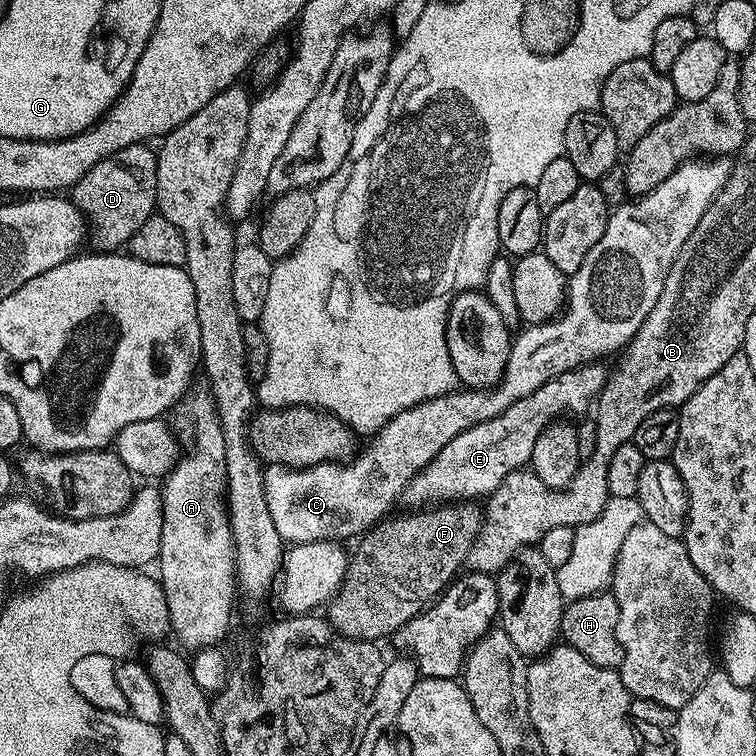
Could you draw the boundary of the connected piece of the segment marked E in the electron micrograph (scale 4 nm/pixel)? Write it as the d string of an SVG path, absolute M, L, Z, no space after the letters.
M597 362L594 364L583 364L580 368L572 368L569 372L563 372L558 374L555 380L547 380L542 386L538 386L538 390L534 390L534 394L526 394L526 398L522 398L518 402L514 402L506 410L502 410L502 414L498 418L490 418L486 422L478 422L473 428L467 428L462 430L462 434L458 434L458 438L450 438L450 442L446 442L446 446L442 446L442 450L436 457L429 462L424 469L422 469L419 474L417 474L412 481L409 482L404 488L404 495L402 497L403 503L408 503L407 506L412 510L420 510L425 506L435 506L441 502L476 502L479 501L479 496L481 498L487 498L492 495L492 491L495 490L505 478L510 475L510 473L517 470L523 469L525 465L531 461L532 455L534 454L534 442L538 442L538 434L542 434L542 430L546 430L548 425L553 423L554 418L559 412L584 412L593 407L594 401L599 397L601 390L604 389L604 383L608 381L610 372L603 363Z

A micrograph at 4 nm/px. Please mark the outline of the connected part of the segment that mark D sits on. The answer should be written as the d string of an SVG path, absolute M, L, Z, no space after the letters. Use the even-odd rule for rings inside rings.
M147 143L131 144L102 158L70 189L70 199L90 225L90 240L100 250L120 250L128 239L156 212L158 166L156 152Z

